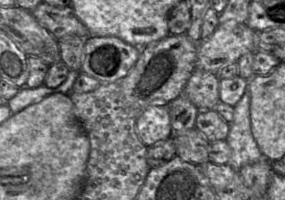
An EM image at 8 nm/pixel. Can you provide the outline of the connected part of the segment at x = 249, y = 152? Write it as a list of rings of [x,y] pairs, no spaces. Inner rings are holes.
[[[248,86],[233,109],[234,118],[229,124],[229,133],[226,138],[231,148],[228,165],[239,171],[243,166],[263,160],[266,157],[261,153],[252,134]]]

